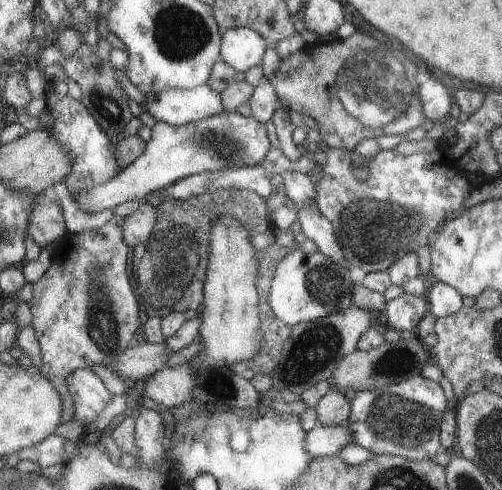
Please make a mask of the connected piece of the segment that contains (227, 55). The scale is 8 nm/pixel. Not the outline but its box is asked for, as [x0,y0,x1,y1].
[219,27,268,73]

